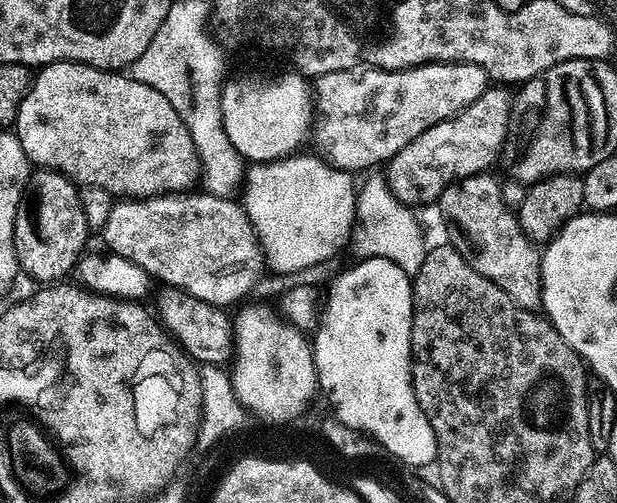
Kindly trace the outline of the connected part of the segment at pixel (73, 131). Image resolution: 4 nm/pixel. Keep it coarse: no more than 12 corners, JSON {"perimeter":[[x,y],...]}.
{"perimeter":[[44,64],[31,165],[115,198],[193,189],[172,102],[130,74]]}

